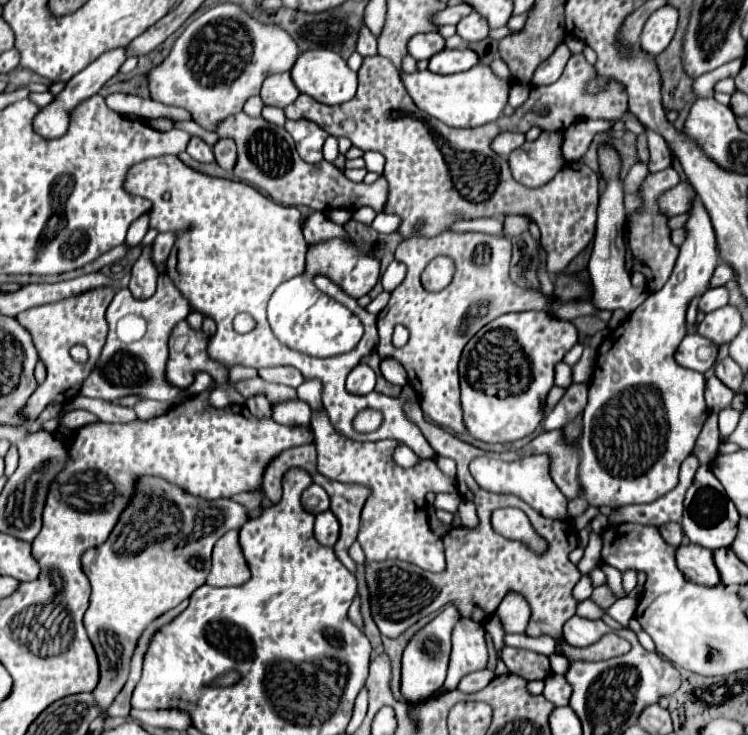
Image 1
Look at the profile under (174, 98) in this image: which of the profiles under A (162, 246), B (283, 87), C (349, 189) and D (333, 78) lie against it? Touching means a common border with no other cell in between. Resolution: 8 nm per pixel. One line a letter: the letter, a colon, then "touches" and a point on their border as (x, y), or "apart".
A: apart
B: touches (261, 85)
C: touches (225, 118)
D: touches (294, 61)

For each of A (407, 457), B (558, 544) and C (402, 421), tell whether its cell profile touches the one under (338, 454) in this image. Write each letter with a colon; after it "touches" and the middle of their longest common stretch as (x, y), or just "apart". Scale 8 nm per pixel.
A: touches (399, 463)
B: touches (415, 564)
C: touches (384, 439)

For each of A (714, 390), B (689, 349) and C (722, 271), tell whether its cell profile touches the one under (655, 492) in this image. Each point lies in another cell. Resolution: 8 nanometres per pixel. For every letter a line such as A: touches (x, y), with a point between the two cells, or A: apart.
A: touches (704, 397)
B: touches (681, 364)
C: touches (712, 274)

